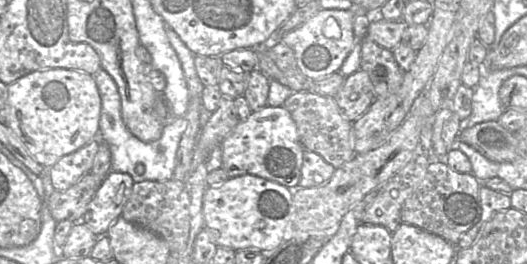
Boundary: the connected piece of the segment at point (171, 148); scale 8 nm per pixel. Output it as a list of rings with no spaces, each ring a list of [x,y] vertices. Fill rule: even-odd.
[[[102,68],[94,75],[101,98],[101,113],[99,121],[99,139],[105,142],[111,152],[112,170],[128,173],[135,183],[151,181],[167,181],[173,179],[176,167],[176,155],[180,140],[187,128],[185,116],[173,118],[164,128],[159,140],[145,143],[135,137],[125,126],[121,115],[121,99],[118,88],[112,77]],[[142,163],[145,166],[143,174],[137,174],[135,167]]]

